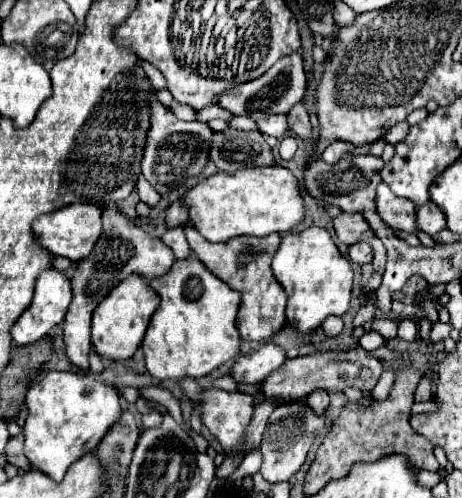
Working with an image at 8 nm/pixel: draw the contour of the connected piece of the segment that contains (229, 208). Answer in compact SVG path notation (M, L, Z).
M245 167L233 173L217 173L191 187L185 195L189 207L189 223L213 241L229 241L233 237L251 235L267 237L271 233L287 233L305 217L305 201L299 179L285 167Z

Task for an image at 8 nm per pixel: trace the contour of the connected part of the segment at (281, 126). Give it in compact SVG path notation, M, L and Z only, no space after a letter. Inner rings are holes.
M269 115L267 119L259 119L257 121L259 125L259 131L261 133L267 133L267 135L273 135L273 137L283 137L289 129L289 123L287 123L287 115Z

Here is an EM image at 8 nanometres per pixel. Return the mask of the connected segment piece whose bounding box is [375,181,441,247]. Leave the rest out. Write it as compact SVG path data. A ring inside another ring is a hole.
M379 183L377 187L377 197L375 197L375 203L377 203L377 213L381 215L381 219L395 231L407 231L407 233L413 233L419 237L419 241L427 247L437 247L441 245L439 241L435 241L431 235L419 231L419 227L415 227L415 205L409 201L409 199L403 199L403 197L397 197L389 187L387 183Z

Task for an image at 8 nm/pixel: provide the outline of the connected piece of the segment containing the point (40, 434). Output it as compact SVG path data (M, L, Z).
M45 371L27 393L25 455L31 465L55 481L61 481L71 463L95 449L101 439L119 423L123 397L113 383L101 383L83 371Z

